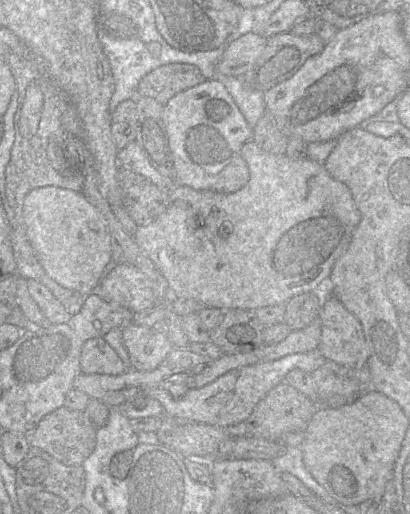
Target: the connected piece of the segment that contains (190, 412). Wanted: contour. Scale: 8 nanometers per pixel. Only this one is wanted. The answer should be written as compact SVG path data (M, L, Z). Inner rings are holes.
M318 350L295 353L273 361L257 362L253 365L234 369L203 387L187 390L181 397L173 397L169 391L158 387L149 390L148 397L158 400L169 417L187 419L190 422L200 422L225 428L229 425L245 422L256 404L273 387L283 382L285 376L291 370L301 369L304 372L312 373L325 361L326 359Z

